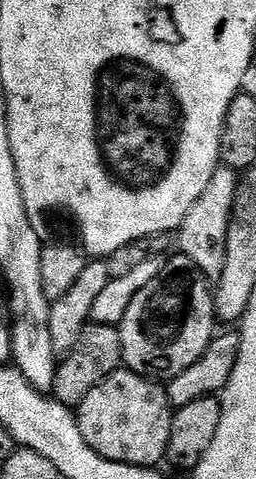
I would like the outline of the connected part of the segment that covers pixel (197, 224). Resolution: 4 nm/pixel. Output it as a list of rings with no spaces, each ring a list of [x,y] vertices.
[[[219,165],[217,172],[208,180],[208,188],[188,208],[188,216],[178,225],[176,231],[176,246],[179,246],[181,257],[192,260],[196,268],[211,283],[218,283],[224,272],[224,260],[226,259],[226,245],[228,244],[228,228],[230,220],[234,216],[234,201],[238,195],[240,185],[239,171],[231,170],[228,166]]]

